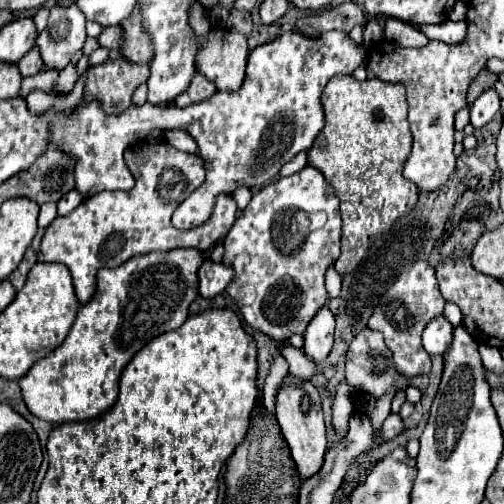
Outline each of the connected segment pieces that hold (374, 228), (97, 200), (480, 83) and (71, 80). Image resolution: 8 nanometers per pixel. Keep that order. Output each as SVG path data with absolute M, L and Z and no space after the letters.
M335 77L327 83L323 91L323 111L325 127L321 129L321 133L309 149L309 165L317 167L325 175L327 183L331 183L335 195L341 201L343 247L339 259L335 261L335 271L339 275L347 275L367 255L375 237L385 235L397 219L409 215L419 199L419 189L415 187L415 183L403 177L403 163L407 161L413 143L407 123L405 87L403 83L387 83L381 79L357 81L353 77Z
M139 141L125 151L125 163L135 177L131 191L103 191L85 199L75 211L57 217L43 235L41 259L63 261L73 277L73 287L79 303L87 303L95 293L95 275L101 267L117 267L133 255L151 251L167 251L175 247L197 247L209 251L231 229L237 217L237 203L233 195L219 195L205 225L193 229L175 229L171 215L189 193L193 193L205 179L203 159L199 155L183 153L167 141L149 143Z
M483 69L483 75L479 75L479 77L471 83L471 87L469 87L469 99L471 99L471 103L479 97L479 93L483 93L483 91L487 91L487 89L493 89L497 81L499 81L499 77L497 77L495 73Z
M69 63L69 65L67 65L63 71L61 71L61 75L59 75L57 83L55 83L57 91L59 91L59 93L69 93L69 91L73 89L73 85L75 85L77 77L79 77L77 67L75 67L73 63Z

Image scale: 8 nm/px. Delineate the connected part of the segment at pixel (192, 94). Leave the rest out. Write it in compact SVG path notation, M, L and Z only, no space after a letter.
M197 73L189 85L187 91L183 91L177 99L175 99L175 105L177 107L187 107L191 103L199 103L199 101L205 101L209 99L211 95L217 93L217 87L201 73Z

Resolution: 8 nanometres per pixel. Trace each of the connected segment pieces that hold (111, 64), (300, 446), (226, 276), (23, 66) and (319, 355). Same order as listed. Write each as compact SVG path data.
M127 59L107 61L91 67L85 83L85 97L97 97L109 115L119 115L131 105L133 91L145 83L149 67L143 63L131 63Z
M295 377L283 381L277 389L275 417L291 449L291 457L297 465L299 477L309 479L311 475L319 473L319 467L323 465L323 457L327 453L327 437L325 437L325 423L323 423L323 411L321 411L321 395L315 389L315 385L311 381L301 381Z
M205 259L199 269L199 293L203 297L215 297L227 289L227 285L233 279L231 265L215 263L211 259Z
M35 45L31 51L27 51L27 53L19 59L17 67L19 67L19 71L21 71L23 77L29 77L29 75L39 73L39 71L45 67L45 63L43 63L43 59L41 59L41 53L39 53L39 47Z
M321 307L311 323L305 329L305 345L303 351L307 357L315 361L323 361L333 345L333 329L335 329L335 317L329 311L329 307Z

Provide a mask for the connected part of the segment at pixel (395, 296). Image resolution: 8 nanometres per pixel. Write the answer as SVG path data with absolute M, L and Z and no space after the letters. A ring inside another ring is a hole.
M417 261L415 265L411 265L409 271L401 273L397 281L387 289L387 293L383 293L383 297L379 299L375 313L369 319L369 329L383 333L387 347L393 351L397 369L407 377L429 375L431 357L423 349L421 333L431 319L443 315L443 307L445 299L441 297L435 269L425 261Z

